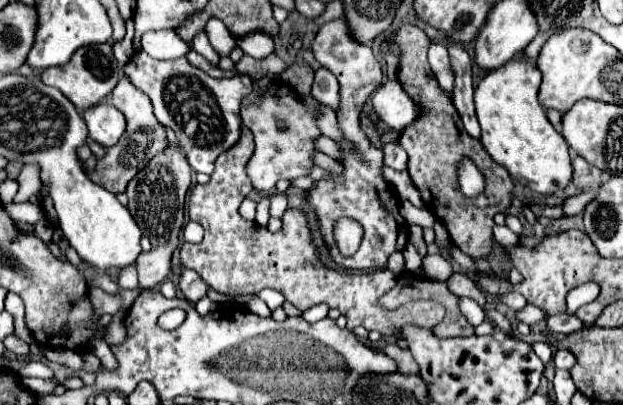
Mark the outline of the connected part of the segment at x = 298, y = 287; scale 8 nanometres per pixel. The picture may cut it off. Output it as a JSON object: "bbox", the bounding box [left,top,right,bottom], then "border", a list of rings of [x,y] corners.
{"bbox":[180,126,444,334],"border":[[[242,126],[240,142],[232,150],[224,152],[216,160],[216,170],[208,184],[196,184],[188,200],[190,220],[204,226],[206,234],[200,244],[184,244],[180,250],[182,264],[200,274],[200,278],[220,294],[256,294],[264,288],[274,288],[284,294],[298,310],[308,310],[314,304],[328,304],[338,308],[348,318],[348,328],[364,326],[366,330],[378,330],[380,334],[392,334],[394,328],[416,324],[420,328],[434,328],[444,318],[444,308],[432,300],[418,300],[398,310],[384,310],[378,298],[396,284],[394,272],[388,268],[368,274],[338,274],[336,270],[324,268],[318,260],[316,248],[310,240],[306,218],[300,210],[284,212],[284,230],[270,232],[268,228],[248,222],[238,214],[240,202],[250,192],[250,180],[246,176],[246,162],[254,152],[252,132]]]}

